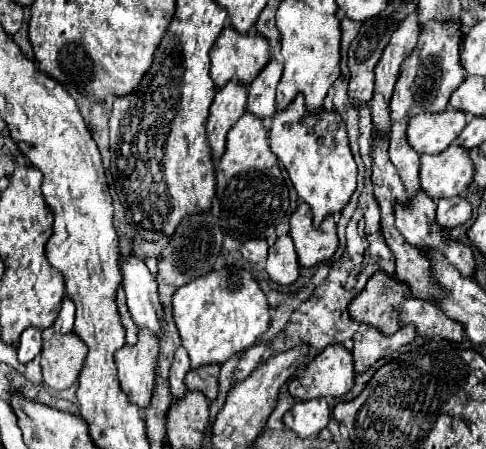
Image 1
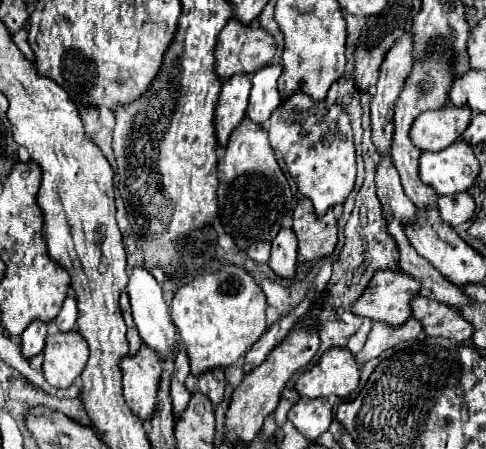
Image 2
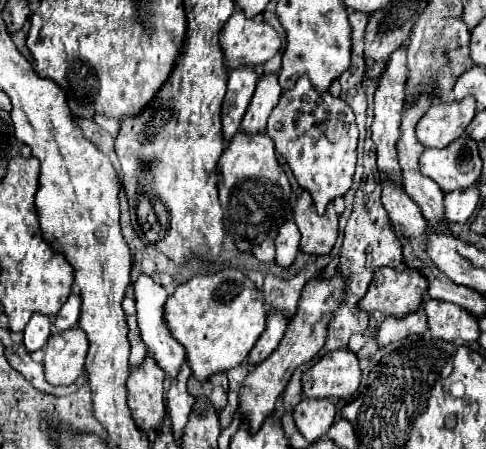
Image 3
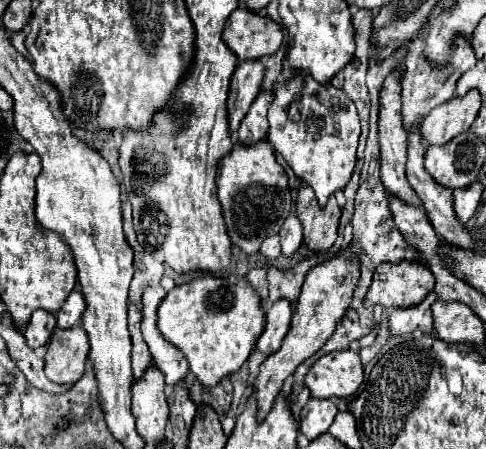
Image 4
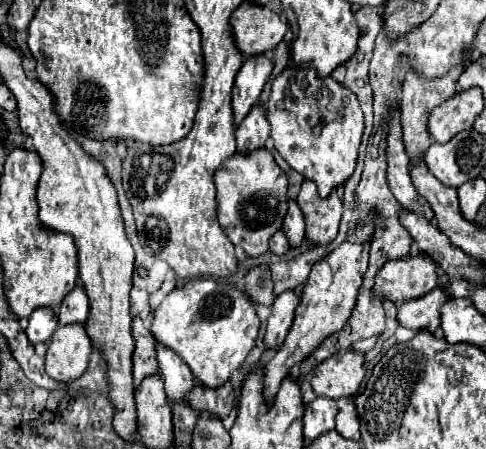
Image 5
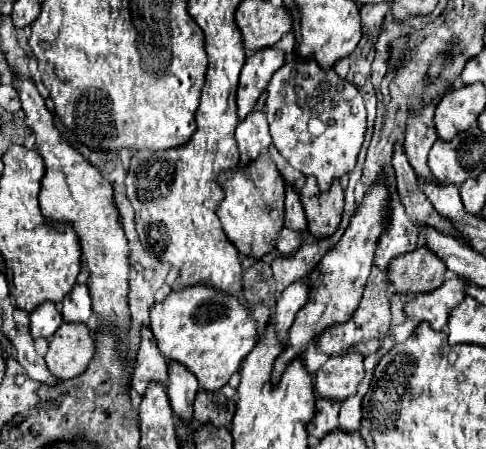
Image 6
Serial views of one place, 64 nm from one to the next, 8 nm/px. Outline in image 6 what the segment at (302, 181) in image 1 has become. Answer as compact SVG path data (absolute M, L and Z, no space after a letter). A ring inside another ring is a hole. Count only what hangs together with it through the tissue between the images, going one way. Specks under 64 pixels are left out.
M314 60L286 62L268 84L266 116L278 152L292 168L304 176L314 176L320 192L326 192L334 178L342 178L354 170L366 132L366 108L358 88L342 80L334 70L324 72ZM310 118L326 124L322 136L308 132Z

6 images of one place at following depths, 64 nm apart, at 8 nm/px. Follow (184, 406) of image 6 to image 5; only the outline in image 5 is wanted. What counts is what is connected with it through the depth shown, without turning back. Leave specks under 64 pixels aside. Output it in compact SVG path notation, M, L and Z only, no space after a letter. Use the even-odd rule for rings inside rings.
M156 342L156 360L160 374L164 378L164 388L168 398L172 398L174 402L184 400L188 396L188 390L194 388L194 376L190 368L184 364L180 356L176 356L176 352L168 350L158 342Z

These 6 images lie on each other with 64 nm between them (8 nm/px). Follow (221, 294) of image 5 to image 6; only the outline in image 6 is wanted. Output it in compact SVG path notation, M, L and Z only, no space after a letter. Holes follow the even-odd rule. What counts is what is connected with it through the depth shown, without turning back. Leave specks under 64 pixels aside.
M208 284L172 290L164 302L152 306L150 318L162 356L184 364L208 392L228 384L258 340L256 320L250 316L250 310L236 296Z

